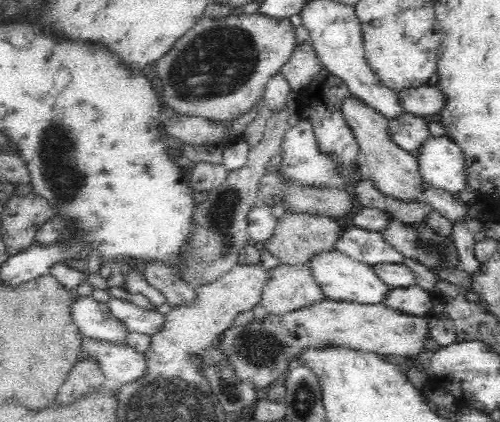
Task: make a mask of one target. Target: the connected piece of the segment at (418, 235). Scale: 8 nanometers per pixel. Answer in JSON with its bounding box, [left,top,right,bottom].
[382,221,459,269]

